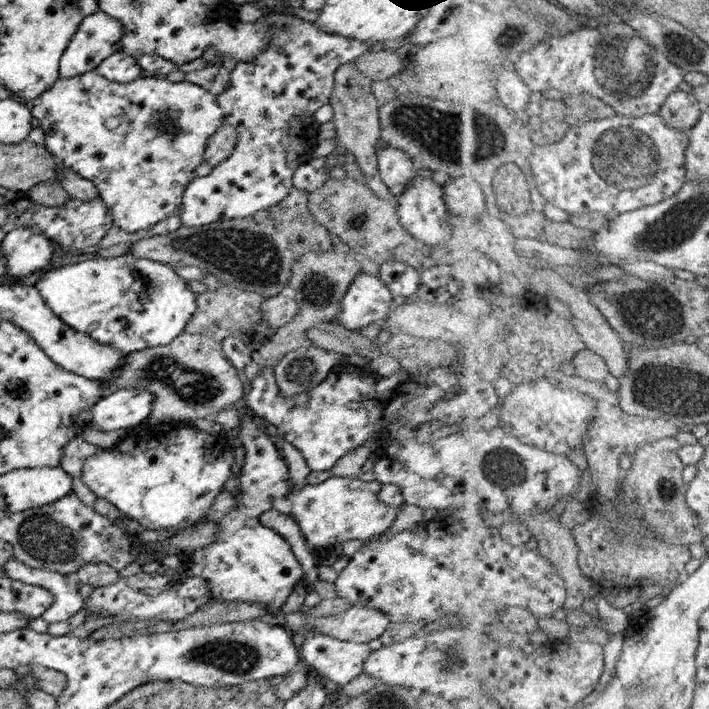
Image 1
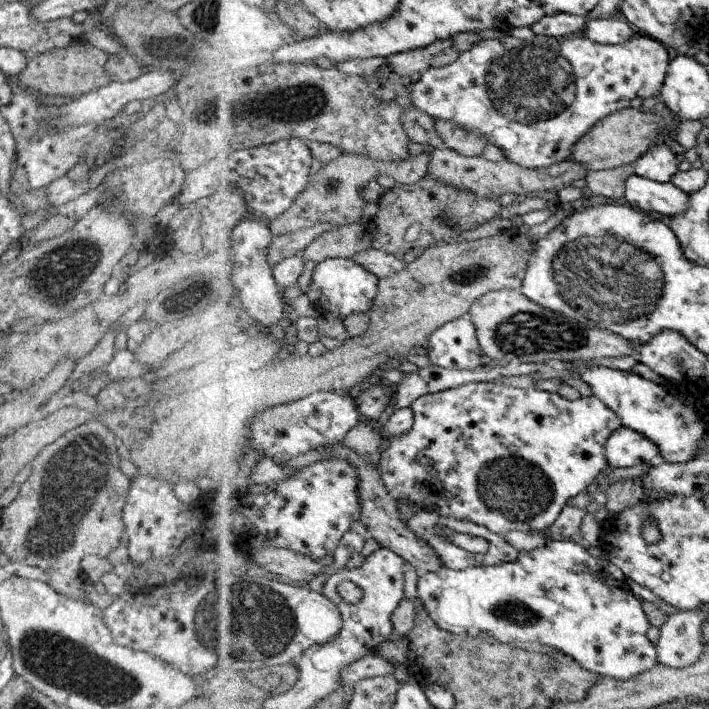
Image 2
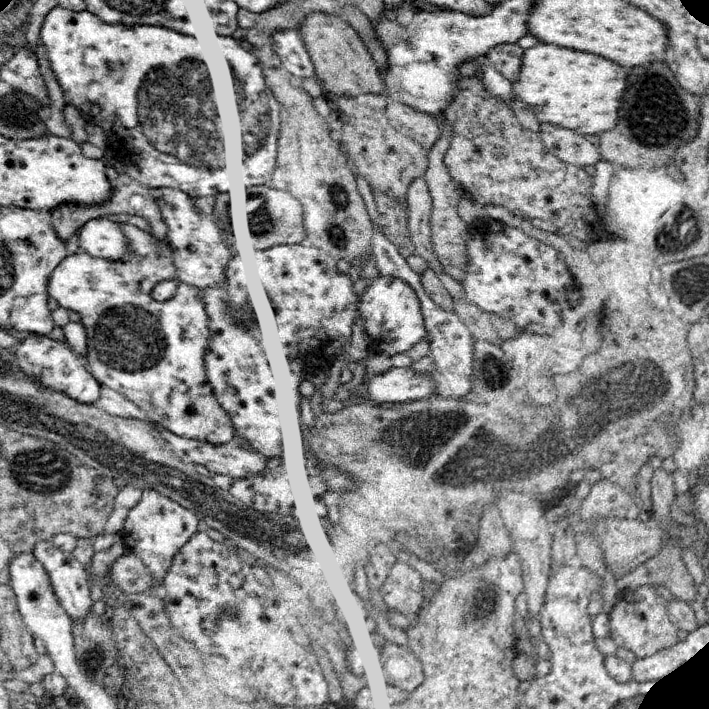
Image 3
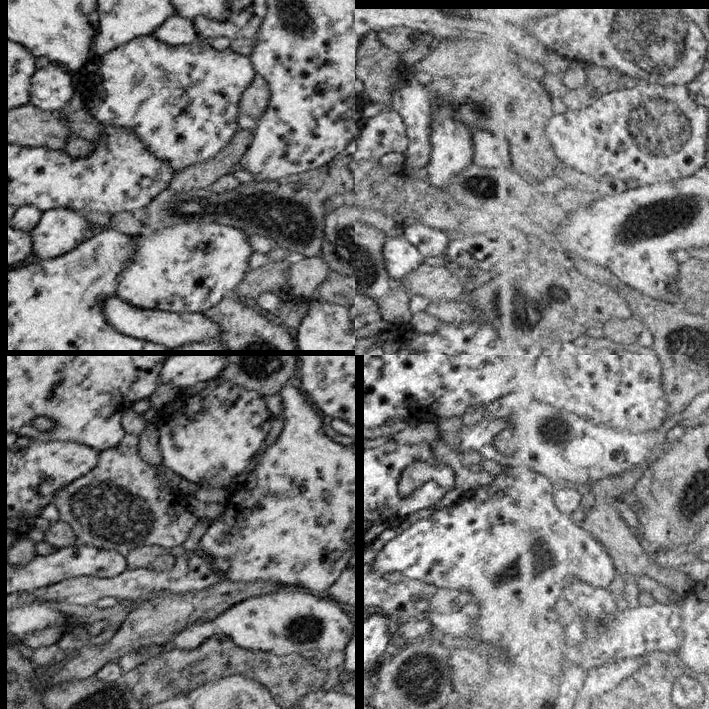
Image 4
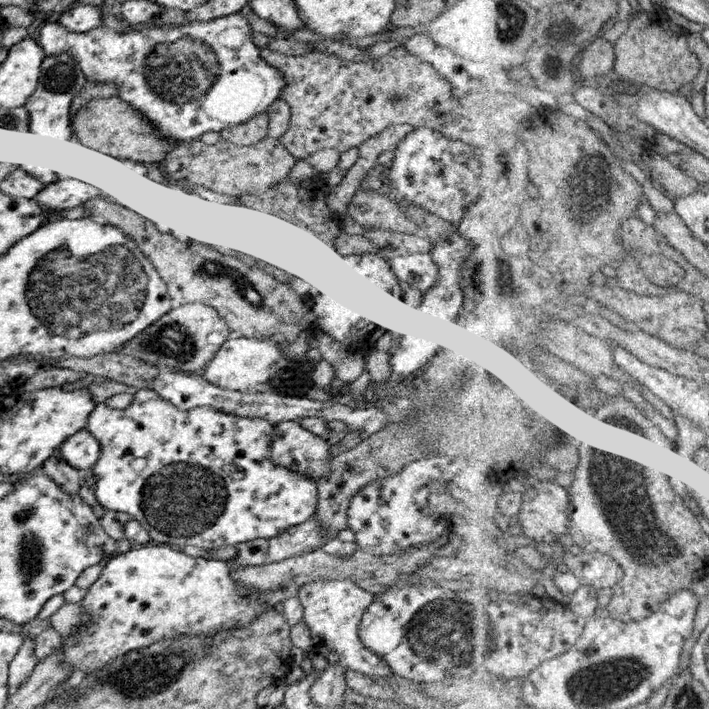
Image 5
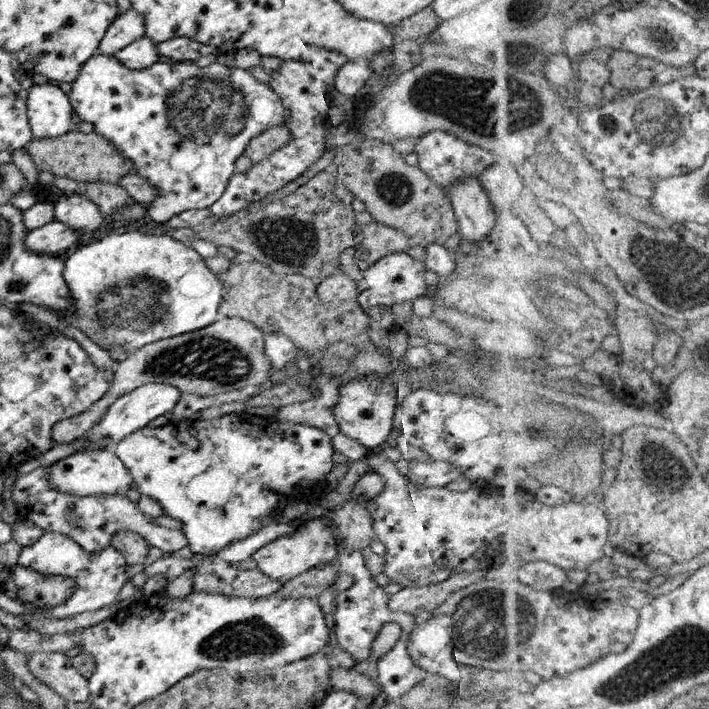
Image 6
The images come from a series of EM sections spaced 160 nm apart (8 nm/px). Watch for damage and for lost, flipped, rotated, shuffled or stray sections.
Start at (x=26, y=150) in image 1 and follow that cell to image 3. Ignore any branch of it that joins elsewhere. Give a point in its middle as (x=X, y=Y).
(x=338, y=56)

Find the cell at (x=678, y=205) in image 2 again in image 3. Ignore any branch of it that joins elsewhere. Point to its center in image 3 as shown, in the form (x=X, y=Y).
(x=287, y=45)

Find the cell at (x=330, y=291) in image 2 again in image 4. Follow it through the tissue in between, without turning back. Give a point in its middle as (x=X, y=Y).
(x=400, y=257)

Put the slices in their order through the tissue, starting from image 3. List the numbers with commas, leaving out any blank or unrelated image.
3, 5, 2, 6, 1, 4

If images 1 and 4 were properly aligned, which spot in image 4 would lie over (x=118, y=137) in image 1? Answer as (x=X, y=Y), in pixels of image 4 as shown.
(x=159, y=103)

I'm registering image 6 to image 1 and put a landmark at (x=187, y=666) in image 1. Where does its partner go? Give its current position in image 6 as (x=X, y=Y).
(x=229, y=650)

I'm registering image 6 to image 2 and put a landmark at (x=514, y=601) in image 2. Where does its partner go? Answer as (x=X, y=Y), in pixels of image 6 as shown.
(x=225, y=626)

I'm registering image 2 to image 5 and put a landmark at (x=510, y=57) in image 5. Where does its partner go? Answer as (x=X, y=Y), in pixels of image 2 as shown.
(x=204, y=69)

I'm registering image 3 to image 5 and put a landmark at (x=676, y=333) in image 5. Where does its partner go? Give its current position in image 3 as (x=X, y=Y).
(x=606, y=559)

